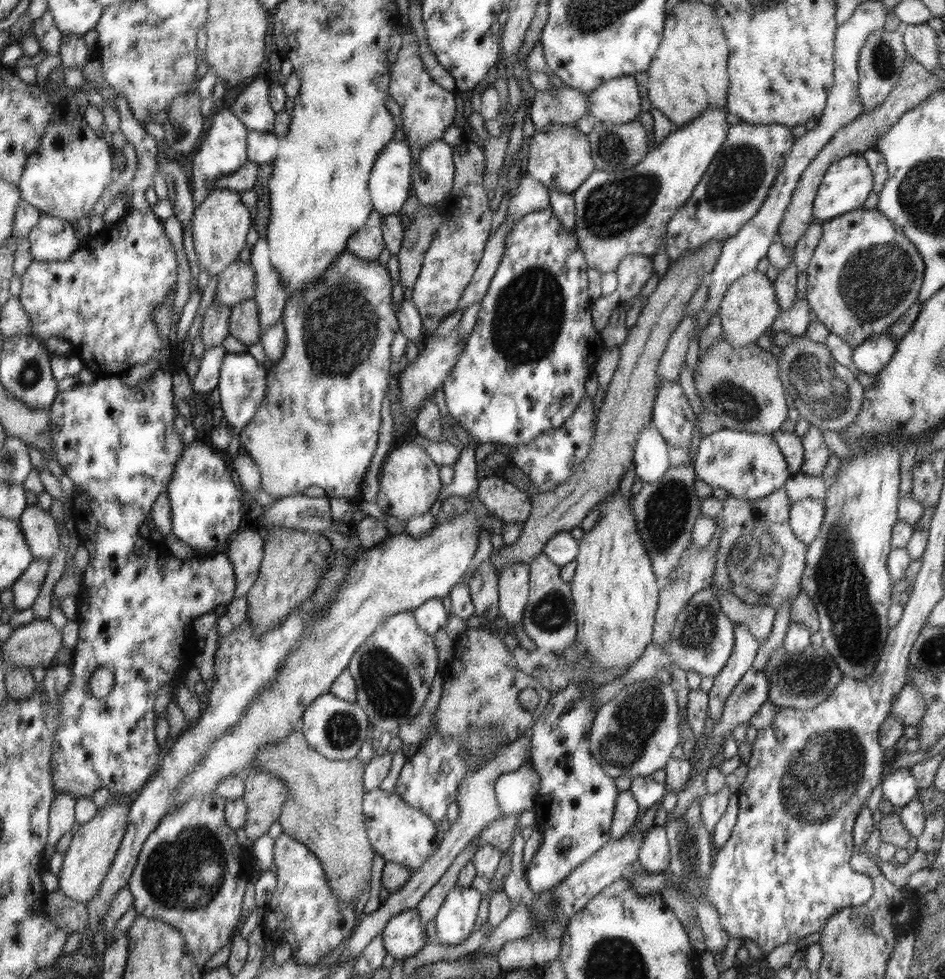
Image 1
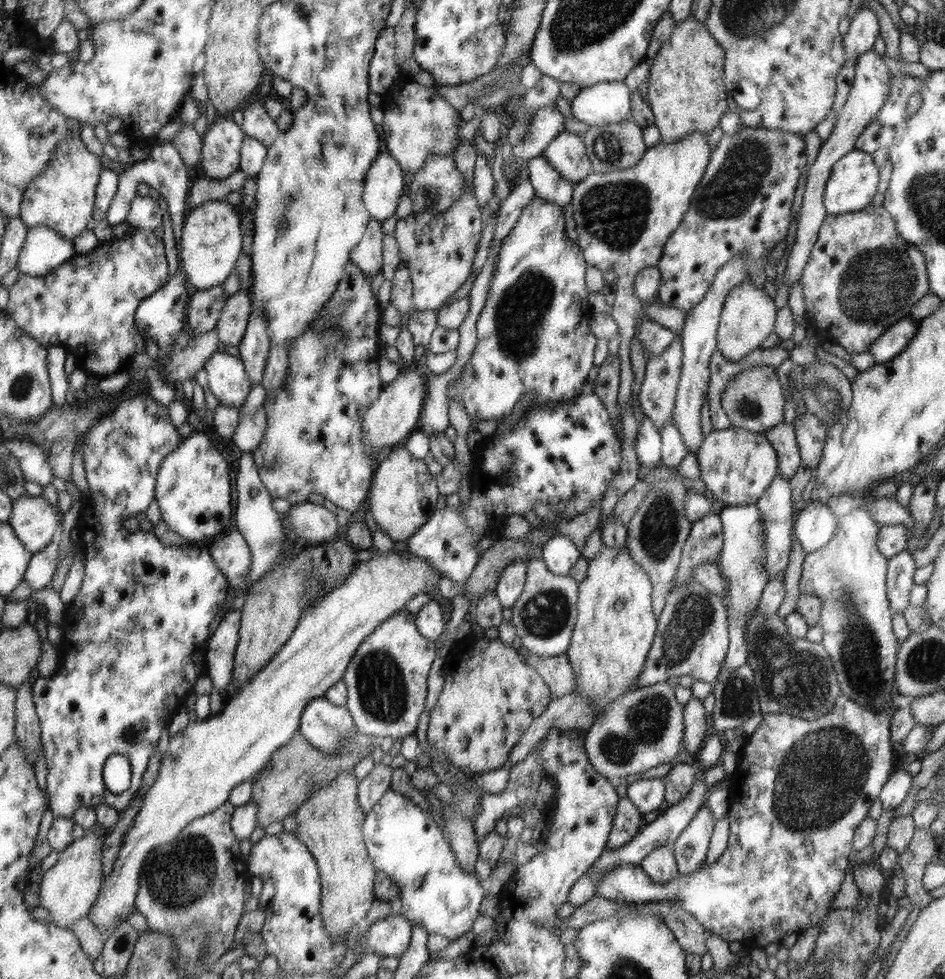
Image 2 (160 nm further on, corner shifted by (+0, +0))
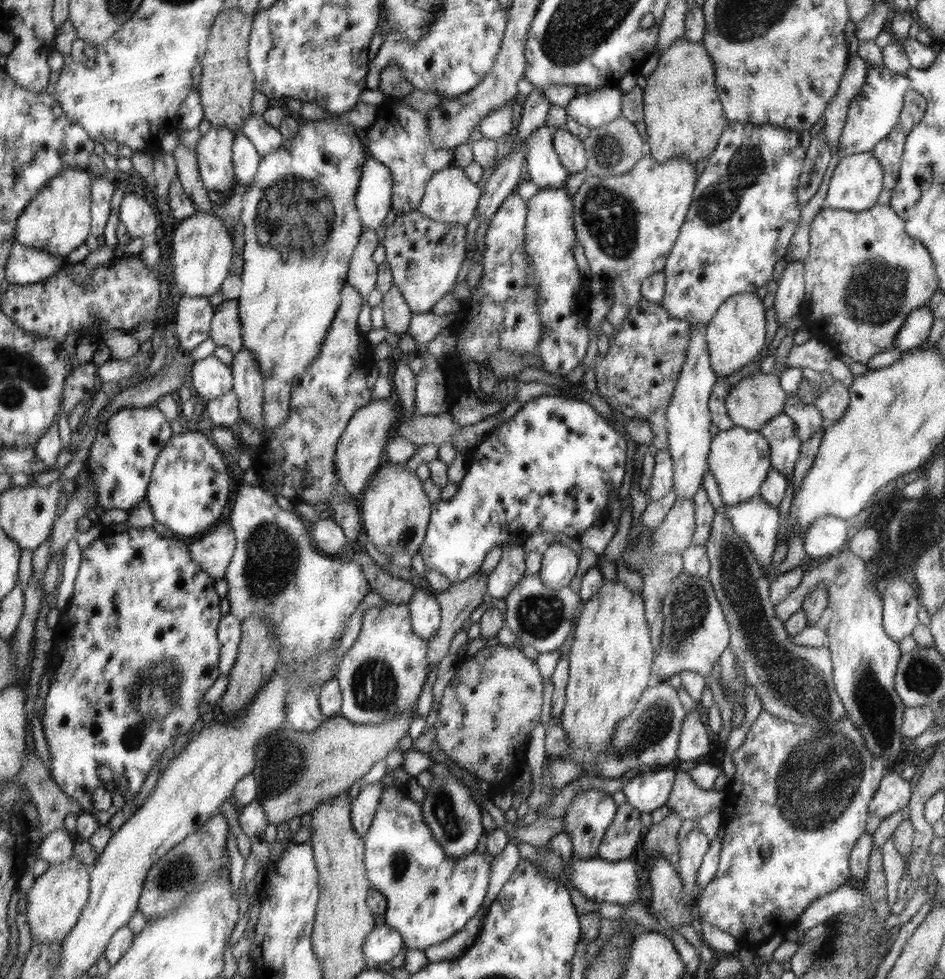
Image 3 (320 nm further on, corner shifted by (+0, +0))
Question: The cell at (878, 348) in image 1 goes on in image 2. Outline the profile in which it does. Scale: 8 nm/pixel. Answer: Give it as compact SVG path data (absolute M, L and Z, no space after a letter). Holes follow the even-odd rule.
M910 316L894 323L869 348L869 352L872 354L875 362L883 363L892 360L896 355L900 355L912 338L914 338L918 327L919 321Z

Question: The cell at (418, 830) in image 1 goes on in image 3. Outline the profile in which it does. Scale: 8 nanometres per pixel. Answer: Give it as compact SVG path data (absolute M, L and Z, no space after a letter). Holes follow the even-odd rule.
M405 786L385 787L364 839L368 879L372 888L379 890L386 897L385 923L402 935L404 949L425 952L428 947L449 940L460 932L468 920L472 920L485 904L488 898L489 880L492 878L490 856L487 852L480 854L477 851L460 858L448 856L424 822L421 803L414 801L408 795Z

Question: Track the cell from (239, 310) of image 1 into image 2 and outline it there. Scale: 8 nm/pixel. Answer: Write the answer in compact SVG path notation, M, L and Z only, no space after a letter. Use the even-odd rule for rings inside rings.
M242 290L225 300L220 318L214 328L222 344L238 346L244 340L253 309L250 295Z

